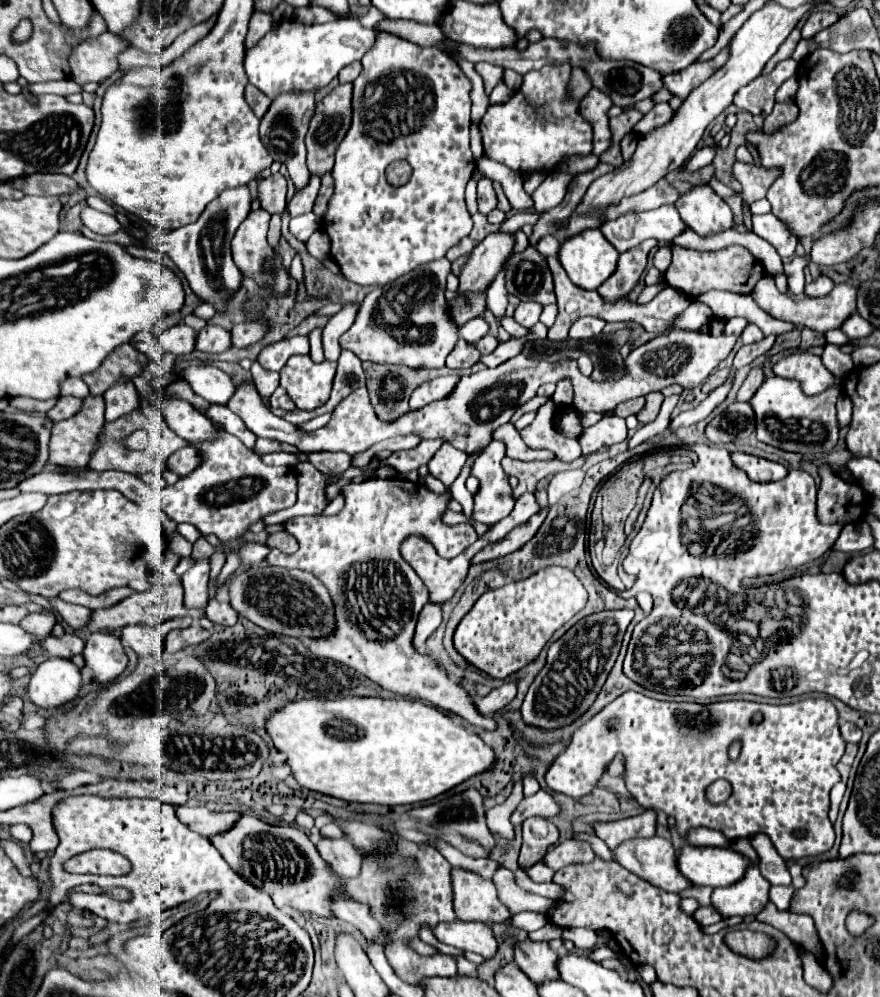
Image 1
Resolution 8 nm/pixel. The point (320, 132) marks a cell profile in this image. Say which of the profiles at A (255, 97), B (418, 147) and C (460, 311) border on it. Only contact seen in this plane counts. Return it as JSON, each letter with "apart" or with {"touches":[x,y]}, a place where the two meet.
{"A":"apart","B":{"touches":[347,130]},"C":"apart"}

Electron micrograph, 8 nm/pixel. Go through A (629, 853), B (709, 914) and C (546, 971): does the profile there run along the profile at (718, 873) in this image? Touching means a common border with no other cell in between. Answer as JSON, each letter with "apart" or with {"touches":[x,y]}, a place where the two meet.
{"A":{"touches":[681,873]},"B":"apart","C":"apart"}

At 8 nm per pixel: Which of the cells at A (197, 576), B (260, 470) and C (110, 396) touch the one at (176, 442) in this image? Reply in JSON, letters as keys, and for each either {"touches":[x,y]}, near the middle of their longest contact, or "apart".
{"A":"apart","B":{"touches":[169,424]},"C":{"touches":[126,414]}}

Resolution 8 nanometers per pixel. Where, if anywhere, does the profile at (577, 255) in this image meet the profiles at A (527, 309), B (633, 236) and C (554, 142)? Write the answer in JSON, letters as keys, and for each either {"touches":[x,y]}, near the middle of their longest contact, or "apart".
{"A":"apart","B":{"touches":[608,241]},"C":"apart"}

